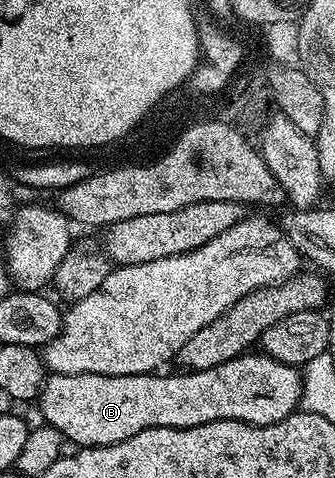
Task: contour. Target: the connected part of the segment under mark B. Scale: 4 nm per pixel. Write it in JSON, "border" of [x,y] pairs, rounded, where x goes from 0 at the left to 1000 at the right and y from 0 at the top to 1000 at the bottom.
{"border":[[[728,738],[672,755],[636,772],[558,776],[546,785],[170,785],[155,782],[131,799],[110,828],[125,883],[167,893],[203,929],[236,935],[299,935],[373,923],[421,897],[460,893],[573,893],[651,877],[704,877],[761,889],[815,887],[863,872],[896,849],[904,833],[904,789],[896,770],[866,768],[782,738]]]}

